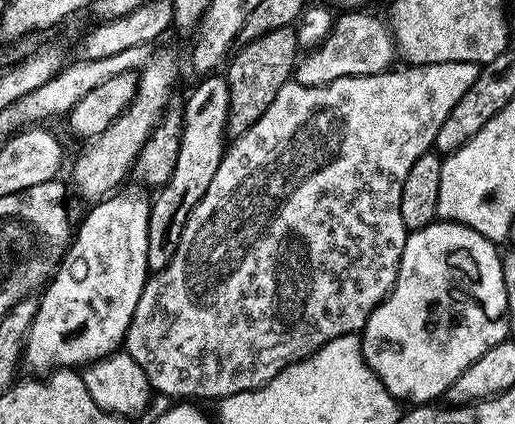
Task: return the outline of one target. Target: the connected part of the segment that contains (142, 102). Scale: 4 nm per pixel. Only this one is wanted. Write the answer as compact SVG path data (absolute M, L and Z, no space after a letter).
M154 53L146 66L142 66L137 79L137 91L133 97L133 103L121 113L111 126L103 133L88 143L89 146L73 162L73 186L86 198L86 203L93 204L106 196L112 195L118 189L117 186L126 177L130 177L133 161L139 156L143 144L149 138L153 127L161 121L167 107L170 105L169 97L173 94L173 81L177 78L177 62L169 54Z

